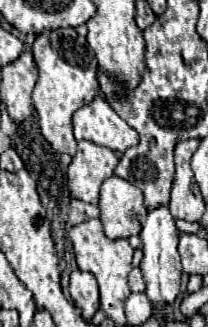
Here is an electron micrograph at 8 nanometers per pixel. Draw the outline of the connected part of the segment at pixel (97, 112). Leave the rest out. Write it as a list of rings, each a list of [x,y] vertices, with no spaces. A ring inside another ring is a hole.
[[[96,95],[92,103],[80,107],[74,117],[74,137],[92,141],[112,151],[126,151],[138,145],[138,133],[132,129],[102,95]]]

